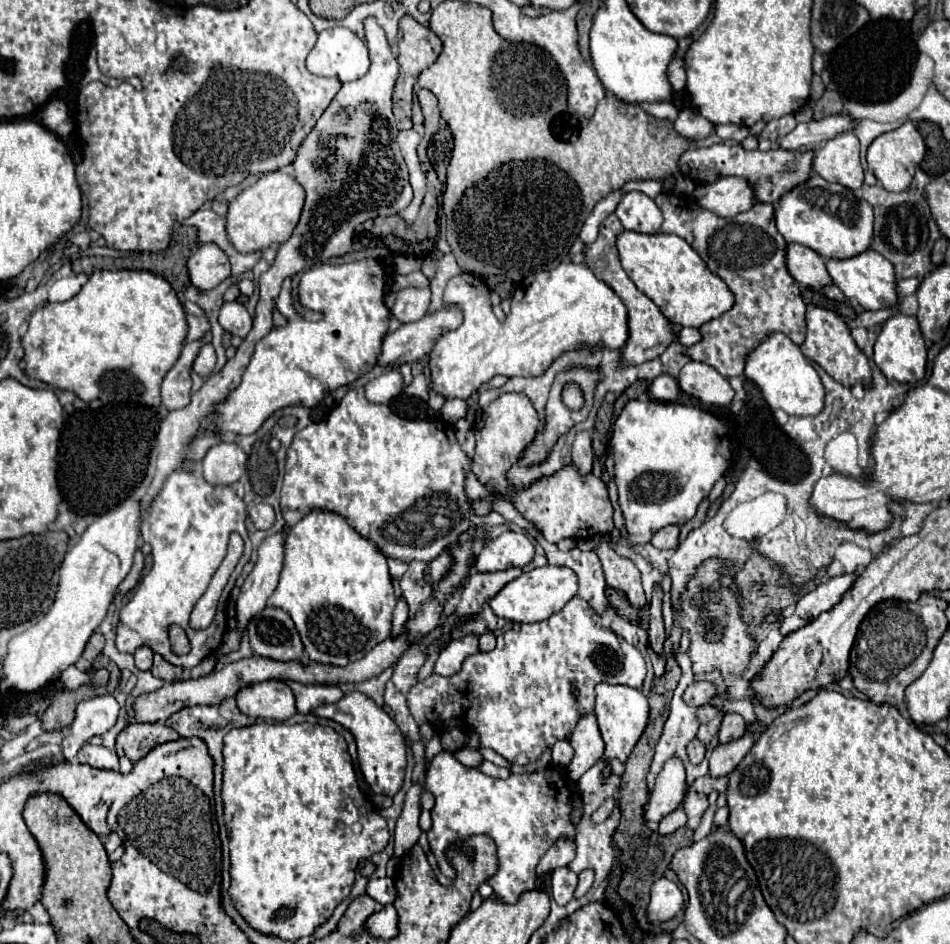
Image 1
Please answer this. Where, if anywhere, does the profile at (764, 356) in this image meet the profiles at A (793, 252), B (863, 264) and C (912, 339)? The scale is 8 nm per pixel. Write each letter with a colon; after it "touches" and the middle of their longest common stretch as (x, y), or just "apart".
A: apart
B: apart
C: apart

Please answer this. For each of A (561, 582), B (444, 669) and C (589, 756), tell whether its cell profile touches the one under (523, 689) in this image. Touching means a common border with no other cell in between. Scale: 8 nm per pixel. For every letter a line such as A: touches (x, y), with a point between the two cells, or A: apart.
A: touches (549, 616)
B: touches (464, 661)
C: touches (577, 722)

